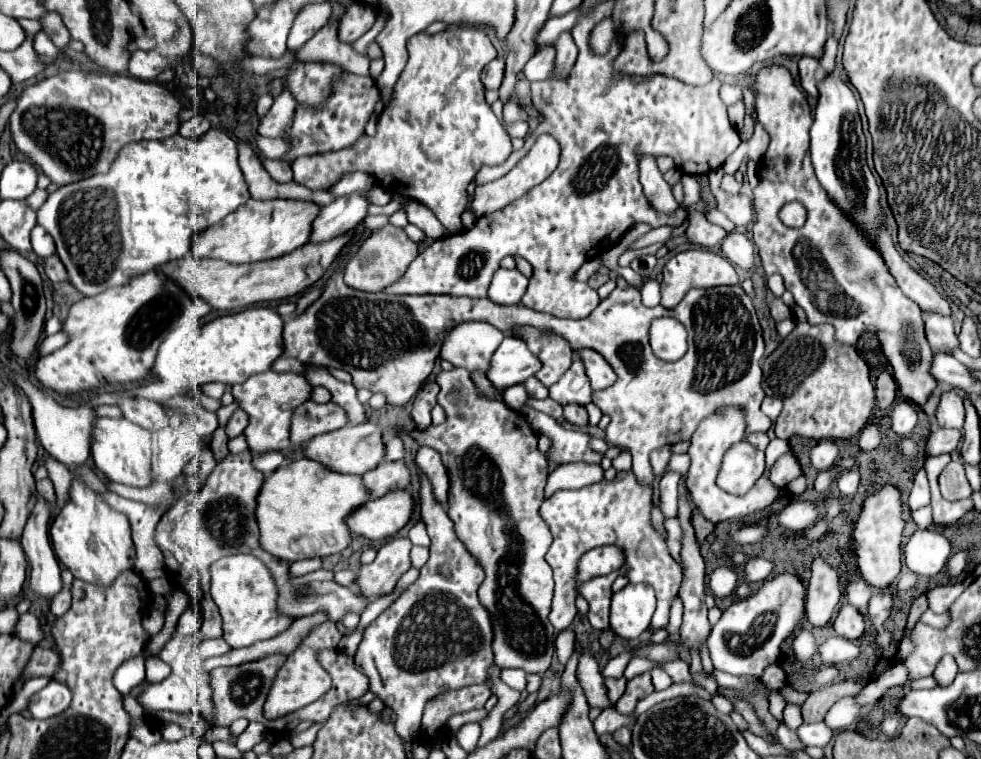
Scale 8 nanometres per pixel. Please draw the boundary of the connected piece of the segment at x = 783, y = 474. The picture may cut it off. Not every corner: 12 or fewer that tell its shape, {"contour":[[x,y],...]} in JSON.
{"contour":[[792,452],[780,456],[770,468],[770,480],[786,488],[802,474]]}

